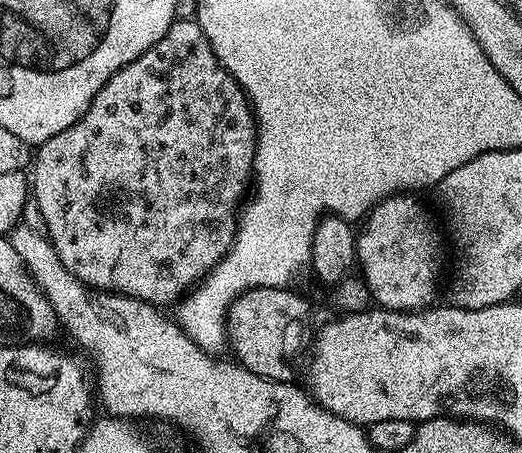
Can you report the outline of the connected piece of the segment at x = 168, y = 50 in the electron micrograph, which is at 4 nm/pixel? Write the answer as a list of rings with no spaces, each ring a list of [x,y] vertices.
[[[175,18],[168,33],[164,33],[164,37],[152,45],[152,49],[110,76],[85,113],[68,129],[64,129],[64,133],[56,133],[56,137],[40,144],[32,159],[32,201],[37,204],[40,213],[44,213],[46,235],[60,261],[64,261],[64,265],[78,280],[96,291],[127,295],[145,303],[153,303],[159,309],[165,308],[165,303],[177,304],[187,292],[199,286],[212,268],[230,252],[238,231],[240,208],[252,187],[254,154],[258,148],[258,125],[242,86],[230,76],[224,65],[220,65],[198,22],[193,18],[182,18]]]

